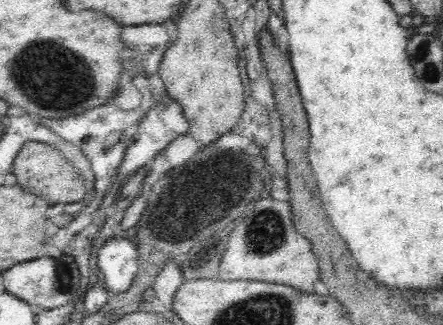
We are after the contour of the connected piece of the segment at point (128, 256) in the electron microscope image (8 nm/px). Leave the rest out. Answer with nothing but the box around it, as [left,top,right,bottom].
[97,236,139,294]

